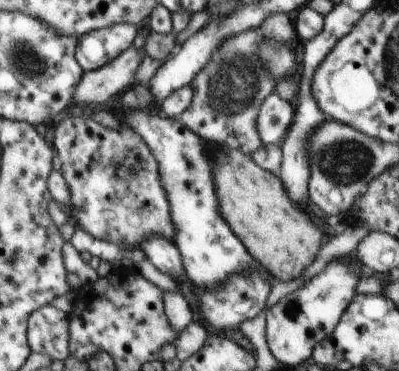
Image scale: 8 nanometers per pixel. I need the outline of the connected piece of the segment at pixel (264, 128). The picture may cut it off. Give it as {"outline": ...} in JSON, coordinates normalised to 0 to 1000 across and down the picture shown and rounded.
{"outline":[[[682,248],[649,288],[644,350],[662,388],[704,391],[739,313],[737,275]]]}

